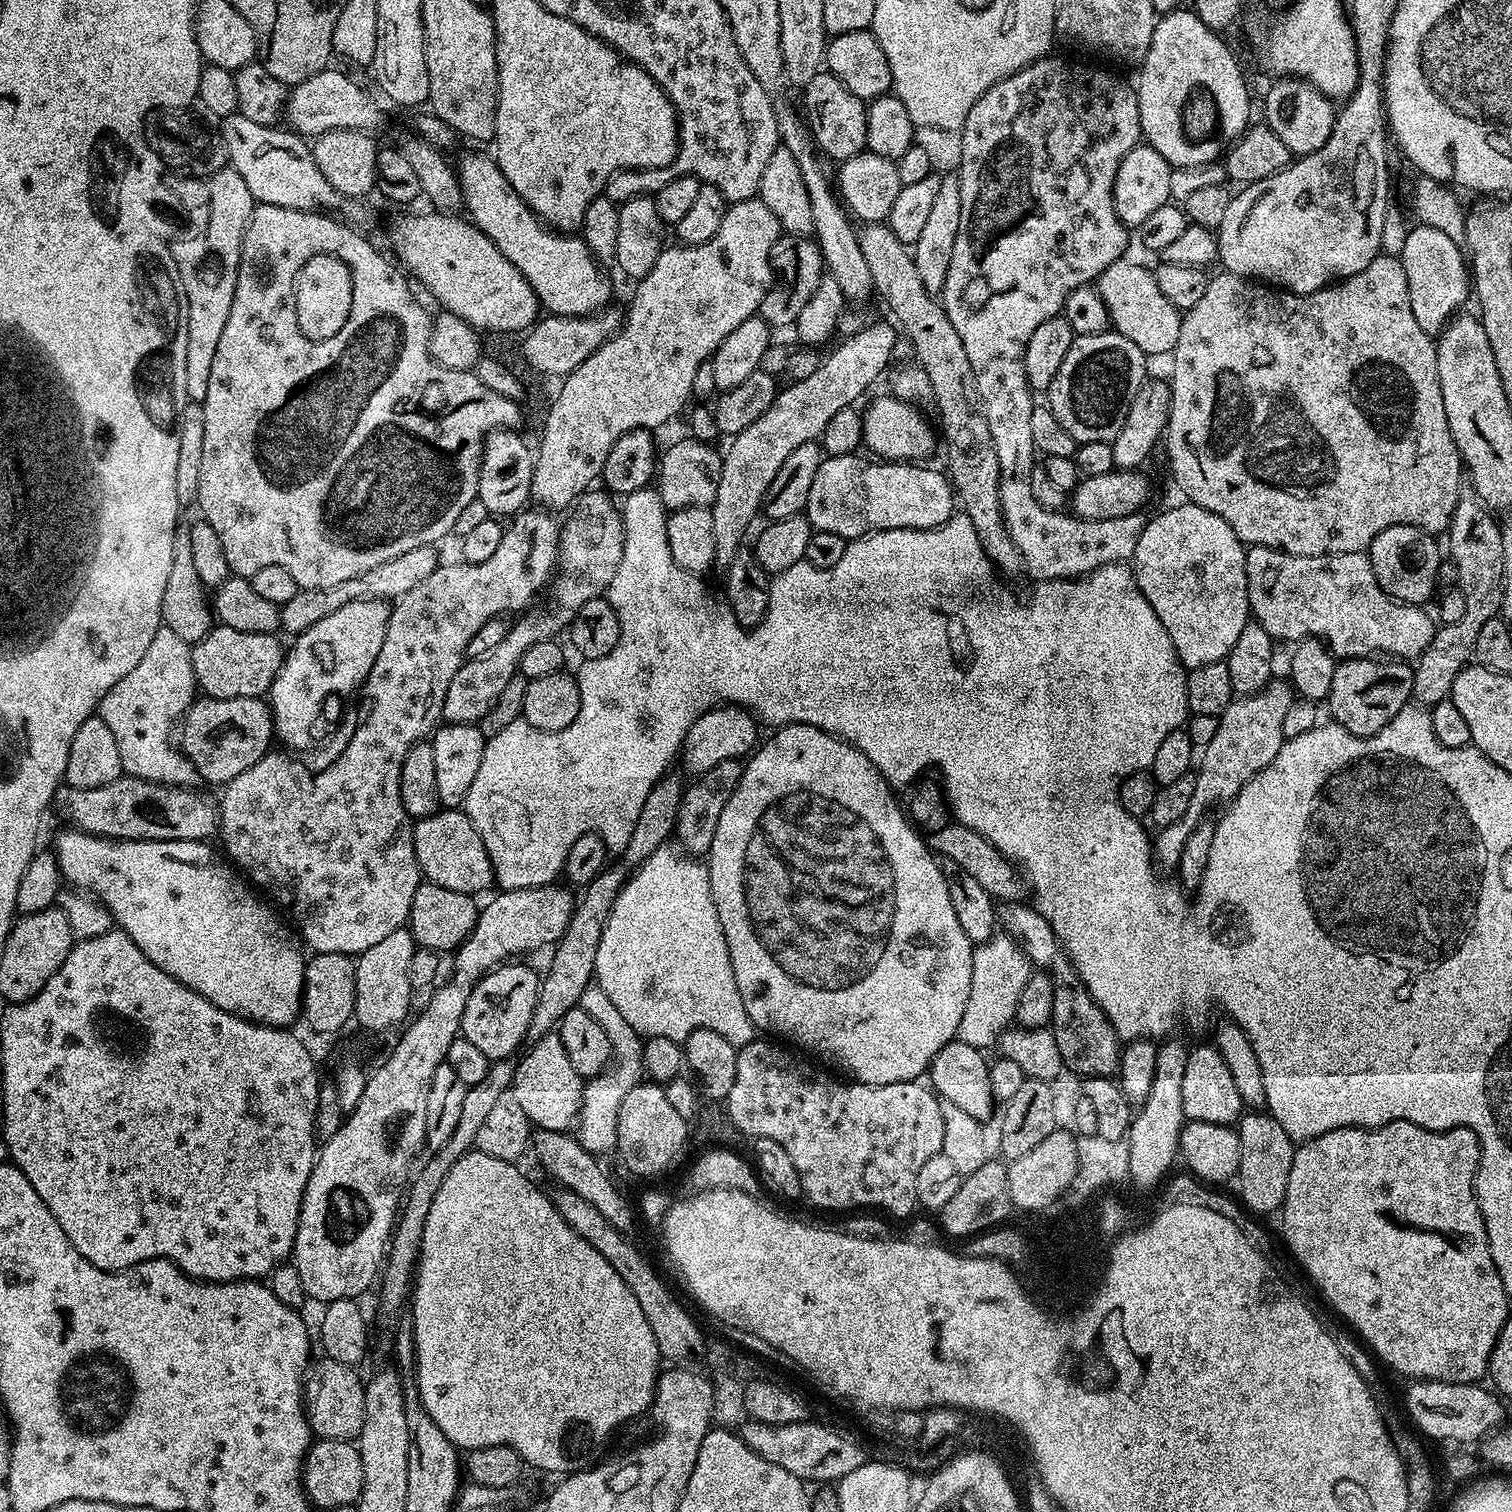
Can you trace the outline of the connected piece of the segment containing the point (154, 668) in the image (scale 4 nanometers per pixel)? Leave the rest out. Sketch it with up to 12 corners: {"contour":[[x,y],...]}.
{"contour":[[160,627],[100,700],[124,772],[192,786],[192,649]]}

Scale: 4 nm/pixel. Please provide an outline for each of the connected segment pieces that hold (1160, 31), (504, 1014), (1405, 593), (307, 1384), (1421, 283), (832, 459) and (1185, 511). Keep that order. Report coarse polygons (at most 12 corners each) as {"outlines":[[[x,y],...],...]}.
{"outlines":[[[1195,11],[1157,19],[1135,85],[1176,170],[1248,131],[1248,84]],[[505,962],[478,980],[463,1039],[489,1062],[528,1039],[540,976]],[[1399,524],[1366,553],[1393,600],[1427,605],[1438,588],[1437,537]],[[329,1358],[304,1377],[304,1411],[321,1440],[355,1441],[365,1381]],[[1408,228],[1410,310],[1439,337],[1470,300],[1470,264],[1442,230]],[[852,453],[820,462],[804,511],[851,542],[937,528],[943,471]],[[1180,502],[1130,567],[1185,669],[1250,621],[1246,546]]]}

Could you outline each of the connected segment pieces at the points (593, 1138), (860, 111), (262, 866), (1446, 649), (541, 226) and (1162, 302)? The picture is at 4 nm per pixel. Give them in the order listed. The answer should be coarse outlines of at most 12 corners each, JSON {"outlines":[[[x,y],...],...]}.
{"outlines":[[[599,986],[579,1002],[606,1030],[612,1063],[584,1086],[582,1147],[611,1153],[618,1106],[641,1083],[644,1040]],[[821,70],[802,88],[815,147],[835,162],[867,149],[865,101]],[[561,525],[391,605],[348,729],[223,785],[227,859],[313,953],[407,925],[402,762],[486,622],[549,587]],[[1461,495],[1446,539],[1466,611],[1415,661],[1412,700],[1449,699],[1504,607],[1504,534]],[[495,159],[455,165],[464,208],[554,316],[609,307],[588,245],[533,215]],[[1110,262],[1094,287],[1145,357],[1178,346],[1181,309],[1156,273]]]}

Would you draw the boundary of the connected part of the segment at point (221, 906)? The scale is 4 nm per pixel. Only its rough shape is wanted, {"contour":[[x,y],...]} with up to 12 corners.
{"contour":[[57,834],[154,966],[292,1026],[305,957],[207,843]]}

